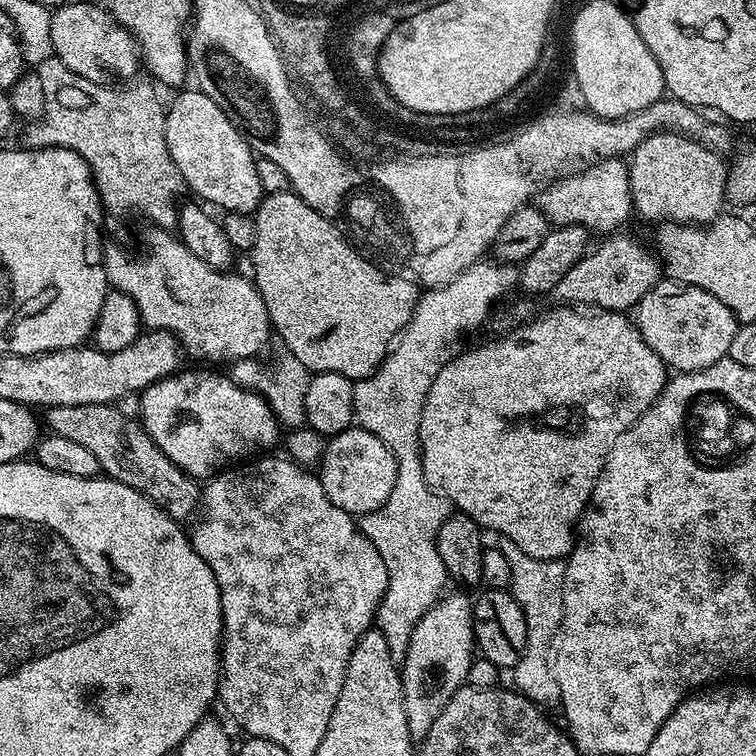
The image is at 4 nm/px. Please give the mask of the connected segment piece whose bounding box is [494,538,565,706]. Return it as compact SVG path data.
M503 538L497 539L494 546L506 554L512 571L510 591L513 598L522 606L522 614L526 614L526 651L522 658L510 670L511 683L515 691L521 692L527 700L538 705L553 706L560 703L558 678L553 664L553 648L557 643L564 622L564 603L562 602L562 586L564 585L564 560L539 560L530 558L514 542Z

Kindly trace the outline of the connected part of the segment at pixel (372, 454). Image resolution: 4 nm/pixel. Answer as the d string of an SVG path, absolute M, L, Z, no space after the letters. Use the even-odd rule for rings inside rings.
M353 426L325 443L324 454L318 465L318 475L326 498L342 510L351 512L353 517L365 516L378 510L390 498L394 482L398 478L398 462L394 454L374 433L365 428Z

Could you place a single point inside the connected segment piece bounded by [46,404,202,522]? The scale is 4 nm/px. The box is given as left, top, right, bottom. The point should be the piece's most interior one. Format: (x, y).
(126, 453)

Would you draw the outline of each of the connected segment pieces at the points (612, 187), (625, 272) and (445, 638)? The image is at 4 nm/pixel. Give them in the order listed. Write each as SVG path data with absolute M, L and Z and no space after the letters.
M601 158L591 166L581 167L563 178L557 178L539 193L538 207L549 225L576 224L580 228L587 228L592 234L615 233L625 227L628 215L634 212L628 164L620 158Z
M620 230L609 235L600 244L600 248L593 247L581 260L556 283L554 296L564 306L587 306L592 310L603 310L605 312L627 313L635 309L636 305L653 286L659 284L662 279L662 265L654 255L653 249L644 244L639 244L632 236L627 236L627 231Z
M449 591L447 595L436 601L436 606L422 616L414 626L414 634L410 634L410 646L407 653L402 657L401 680L403 682L403 702L406 707L407 725L413 741L424 740L433 726L435 718L441 714L446 702L457 692L460 687L467 683L469 668L474 659L474 645L476 635L472 629L472 606L473 597L467 596L467 591Z

